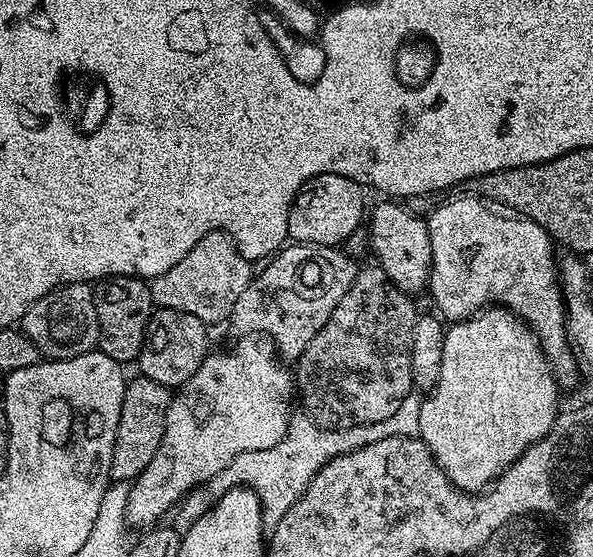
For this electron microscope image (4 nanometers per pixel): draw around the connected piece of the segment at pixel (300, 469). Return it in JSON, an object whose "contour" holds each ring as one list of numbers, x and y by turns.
{"contour":[[409,394,405,401,401,401,401,409,397,409,393,417,385,417,385,421,377,421,373,425,353,425,353,429,325,429,305,413,292,414,287,422,285,437,277,441,277,445,269,449,253,449,253,453,241,453,241,457,233,457,233,461,229,461,229,465,225,465,217,477,209,477,209,481,194,487,174,512,175,530,180,533,188,531,193,524,201,521,201,517,205,517,205,513,209,513,209,509,213,509,213,505,225,493,234,487,248,487,261,503,264,532,275,531,277,525,281,525,281,517,285,517,285,513,297,505,315,474,329,461,333,461,333,457,361,449,361,445,373,445,373,441,385,441,385,437,418,436,423,400,422,394]]}

